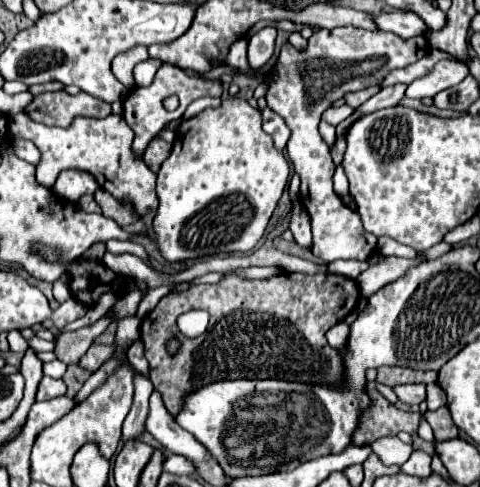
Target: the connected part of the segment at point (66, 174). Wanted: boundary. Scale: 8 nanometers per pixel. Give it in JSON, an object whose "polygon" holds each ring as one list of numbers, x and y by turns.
{"polygon":[[63,170,53,184,53,192,71,202,77,202,83,194,93,194,97,188,94,176,83,170]]}

